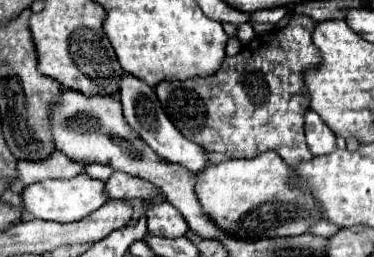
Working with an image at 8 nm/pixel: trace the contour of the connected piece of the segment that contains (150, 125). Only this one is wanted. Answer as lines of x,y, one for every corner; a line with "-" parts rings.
123,75
121,79
121,91
119,91
121,103
123,103
123,115
127,119
127,123
145,139
145,143
163,159
169,159
171,163
179,163
183,167
187,167
193,173
199,173
207,167
207,151
205,147
185,139
181,135
181,131
169,121
169,117
165,115
165,111
161,109
161,103
153,91
153,87
149,87
145,81
133,77
133,75

